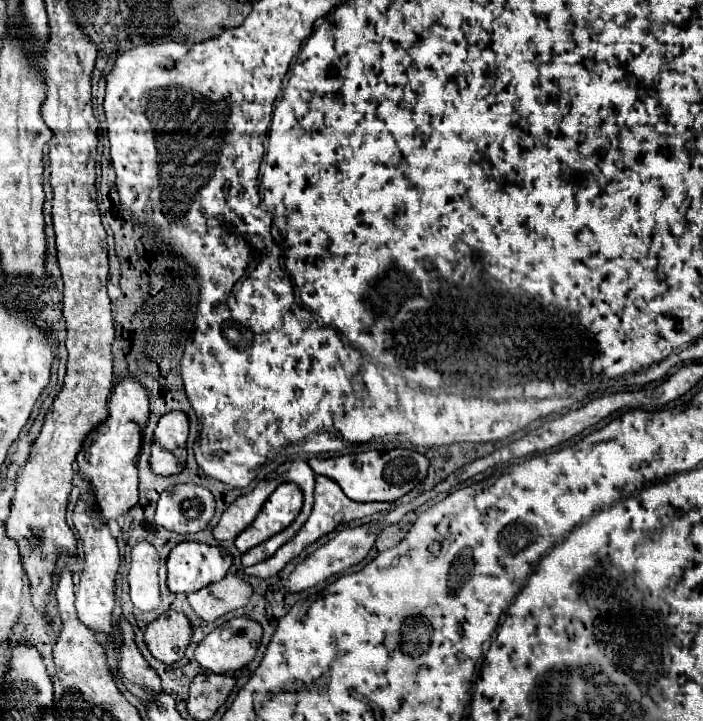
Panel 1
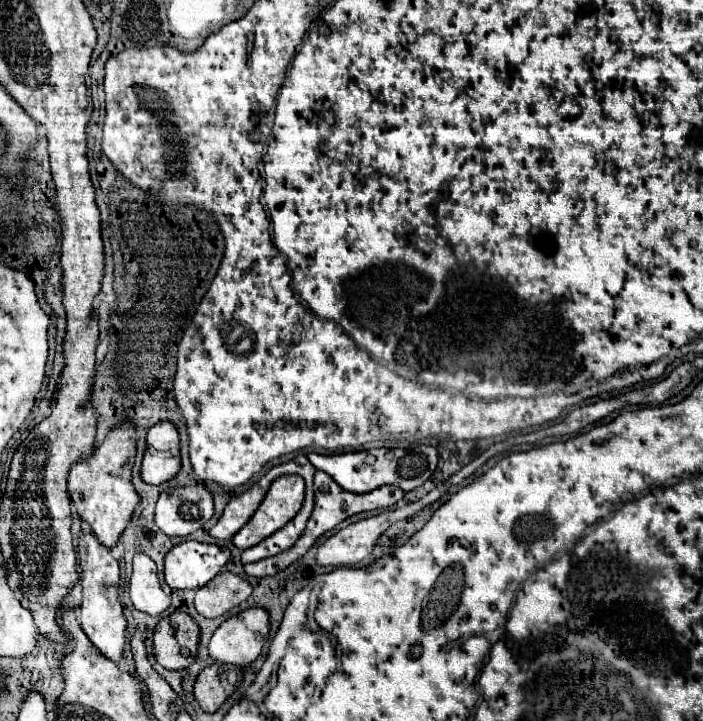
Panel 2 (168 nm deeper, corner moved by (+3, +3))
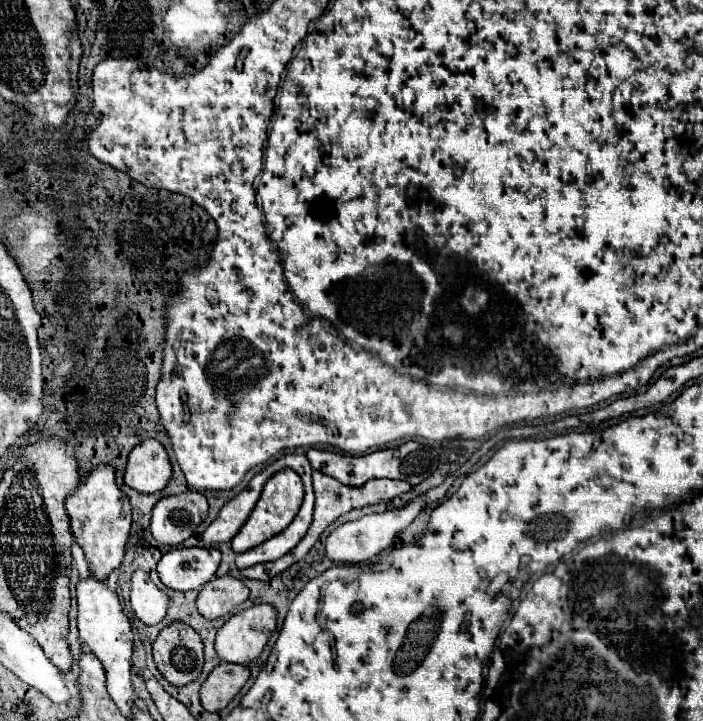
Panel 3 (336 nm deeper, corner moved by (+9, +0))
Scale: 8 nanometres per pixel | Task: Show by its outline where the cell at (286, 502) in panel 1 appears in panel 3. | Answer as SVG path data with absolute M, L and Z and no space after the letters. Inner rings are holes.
M283 469L283 471L275 473L265 483L263 493L261 493L261 499L253 507L249 519L245 521L245 525L241 527L241 531L233 537L233 541L231 541L233 551L235 553L243 553L243 551L253 549L259 543L271 539L273 535L281 533L295 519L295 515L297 515L297 511L301 507L301 501L303 501L303 483L301 483L301 477L295 471L291 471L291 469Z

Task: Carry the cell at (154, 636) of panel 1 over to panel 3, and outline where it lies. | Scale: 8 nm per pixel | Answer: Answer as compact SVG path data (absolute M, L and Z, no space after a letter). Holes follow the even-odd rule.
M175 621L161 629L153 643L153 661L171 685L195 681L203 667L203 641L195 629Z

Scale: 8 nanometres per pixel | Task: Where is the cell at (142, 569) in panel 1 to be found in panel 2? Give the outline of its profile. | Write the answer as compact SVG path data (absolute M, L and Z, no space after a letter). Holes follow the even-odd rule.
M135 554L133 558L129 594L133 606L151 616L159 616L171 606L171 598L161 590L161 584L157 580L155 562L145 554Z

